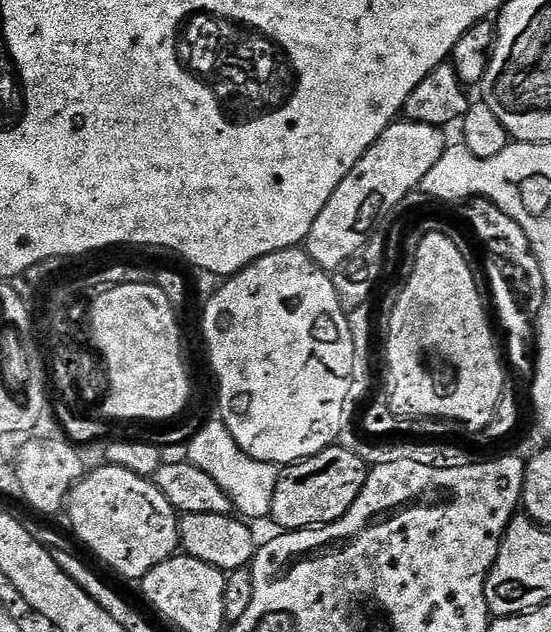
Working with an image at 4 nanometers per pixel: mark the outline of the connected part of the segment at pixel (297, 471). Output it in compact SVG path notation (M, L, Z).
M340 443L319 451L293 465L284 466L277 474L275 483L275 499L271 499L269 517L281 531L295 529L316 529L337 521L359 499L359 491L363 491L370 466L366 465L355 451L346 449Z

